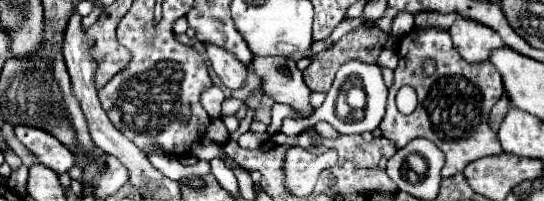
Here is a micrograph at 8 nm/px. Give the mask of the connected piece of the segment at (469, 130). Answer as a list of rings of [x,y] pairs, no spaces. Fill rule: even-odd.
[[[437,26],[413,28],[411,32],[399,38],[399,46],[395,46],[395,52],[399,56],[399,64],[395,68],[393,86],[389,88],[387,114],[379,126],[385,138],[393,140],[397,148],[405,146],[411,138],[417,136],[435,142],[447,156],[443,176],[455,176],[469,162],[501,152],[497,134],[487,124],[491,106],[503,96],[501,76],[493,70],[491,62],[471,64],[463,60],[455,50],[449,32]],[[425,58],[433,58],[437,62],[437,72],[431,78],[421,76],[421,62]],[[403,84],[413,86],[419,98],[415,112],[409,116],[399,114],[395,106],[395,94]]]

